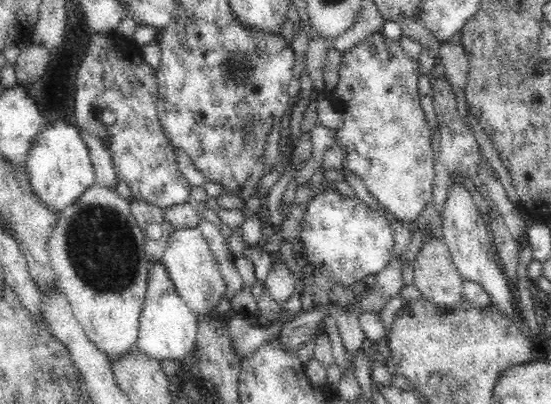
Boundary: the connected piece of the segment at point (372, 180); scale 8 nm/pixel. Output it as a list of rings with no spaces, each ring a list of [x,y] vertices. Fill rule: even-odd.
[[[375,32],[368,35],[362,42],[352,46],[352,48],[342,52],[340,68],[338,72],[338,84],[334,89],[328,89],[324,87],[320,89],[319,92],[324,94],[330,100],[334,110],[340,114],[342,118],[342,126],[338,128],[338,145],[344,148],[344,153],[346,153],[346,158],[344,158],[344,169],[355,174],[360,179],[364,181],[372,197],[378,201],[378,204],[384,210],[387,210],[394,218],[399,222],[405,224],[415,225],[421,220],[423,213],[429,208],[429,205],[433,202],[434,198],[434,183],[436,181],[436,176],[439,176],[438,170],[436,169],[437,163],[435,162],[436,152],[434,152],[434,147],[432,147],[432,131],[430,131],[430,126],[426,122],[426,116],[424,116],[424,110],[422,109],[422,104],[420,103],[420,92],[418,92],[418,77],[420,76],[420,65],[417,60],[412,59],[400,45],[399,41],[392,41],[386,39],[384,35],[380,32]]]

